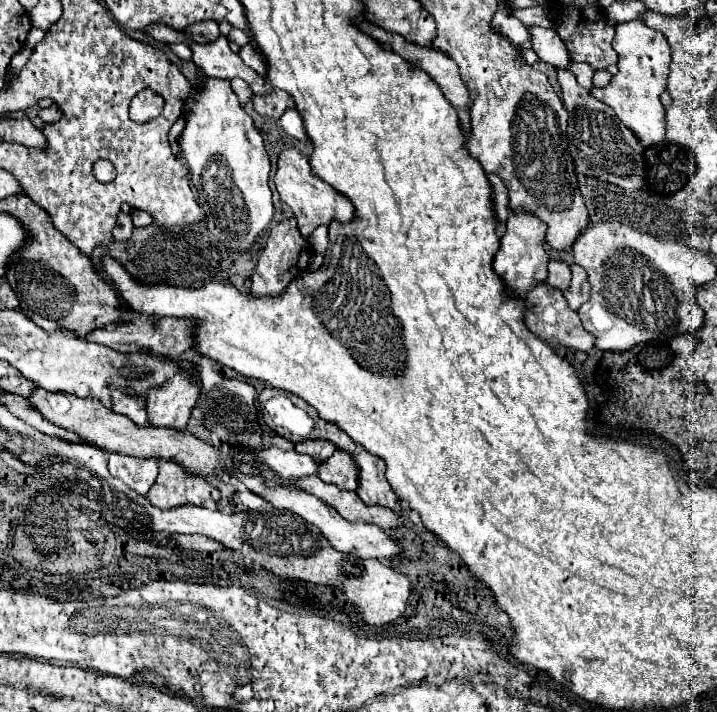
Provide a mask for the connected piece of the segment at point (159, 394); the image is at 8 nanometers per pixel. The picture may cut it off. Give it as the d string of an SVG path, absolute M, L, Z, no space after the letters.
M197 364L181 366L181 372L147 392L149 422L153 426L167 426L177 430L187 426L191 410L201 394L201 376Z

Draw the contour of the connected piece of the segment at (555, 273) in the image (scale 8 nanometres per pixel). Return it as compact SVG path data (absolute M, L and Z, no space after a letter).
M551 260L549 262L549 278L547 278L547 284L553 286L553 288L559 288L559 290L565 290L569 288L571 284L571 268L569 264L561 262L561 260Z

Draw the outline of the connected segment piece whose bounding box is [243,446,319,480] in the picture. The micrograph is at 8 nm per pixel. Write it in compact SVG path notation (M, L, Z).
M265 446L265 450L261 450L257 456L243 454L243 460L247 464L261 460L267 466L273 466L273 470L279 472L279 476L283 476L285 480L289 480L289 478L299 480L299 478L305 478L305 476L319 472L319 464L311 456L299 454L295 450L279 450L273 446Z

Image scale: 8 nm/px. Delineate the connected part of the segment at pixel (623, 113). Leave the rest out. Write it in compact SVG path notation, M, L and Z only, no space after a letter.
M631 20L615 26L613 48L619 54L619 74L613 76L607 88L595 88L591 94L615 110L617 118L635 132L641 146L651 148L663 144L667 140L667 122L659 94L667 88L667 74L671 62L671 48L665 36L645 26L641 20Z

